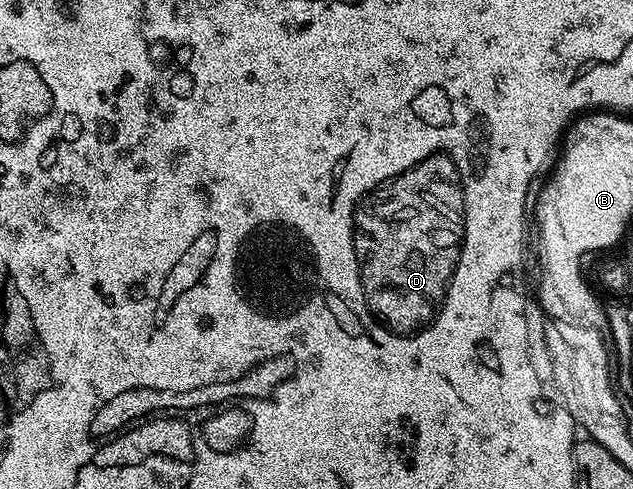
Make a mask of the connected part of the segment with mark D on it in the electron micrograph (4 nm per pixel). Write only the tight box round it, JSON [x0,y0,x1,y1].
[350,147,470,343]

